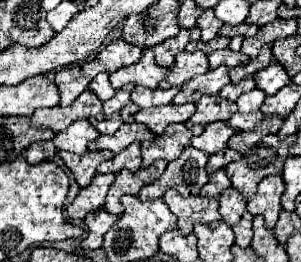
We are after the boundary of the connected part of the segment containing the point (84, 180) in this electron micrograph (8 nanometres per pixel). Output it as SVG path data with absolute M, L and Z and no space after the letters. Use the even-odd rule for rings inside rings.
M101 150L101 152L87 152L83 156L77 156L73 152L59 152L59 158L63 160L63 164L73 172L73 176L77 178L77 184L83 188L83 186L89 186L93 182L93 176L95 176L95 168L103 162L103 160L109 160L113 158L113 154L109 150Z

